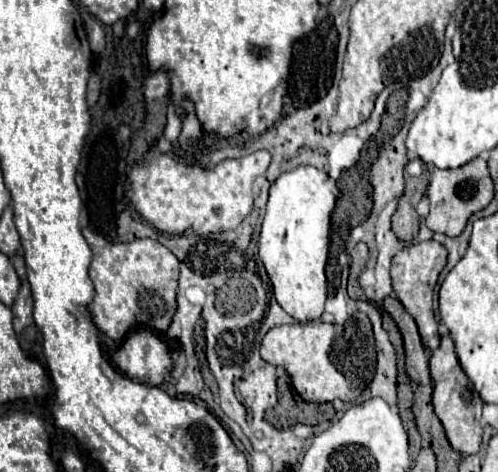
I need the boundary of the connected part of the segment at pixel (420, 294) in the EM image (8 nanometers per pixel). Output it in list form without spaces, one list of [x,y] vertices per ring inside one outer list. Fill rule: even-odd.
[[[424,241],[424,243],[418,243],[418,245],[404,247],[392,259],[392,287],[394,287],[394,295],[406,307],[406,311],[416,319],[422,343],[428,349],[432,349],[432,351],[440,345],[438,323],[436,323],[434,311],[432,311],[432,297],[434,297],[432,287],[436,287],[438,275],[446,267],[446,257],[448,257],[448,253],[446,253],[446,249],[438,241]]]

